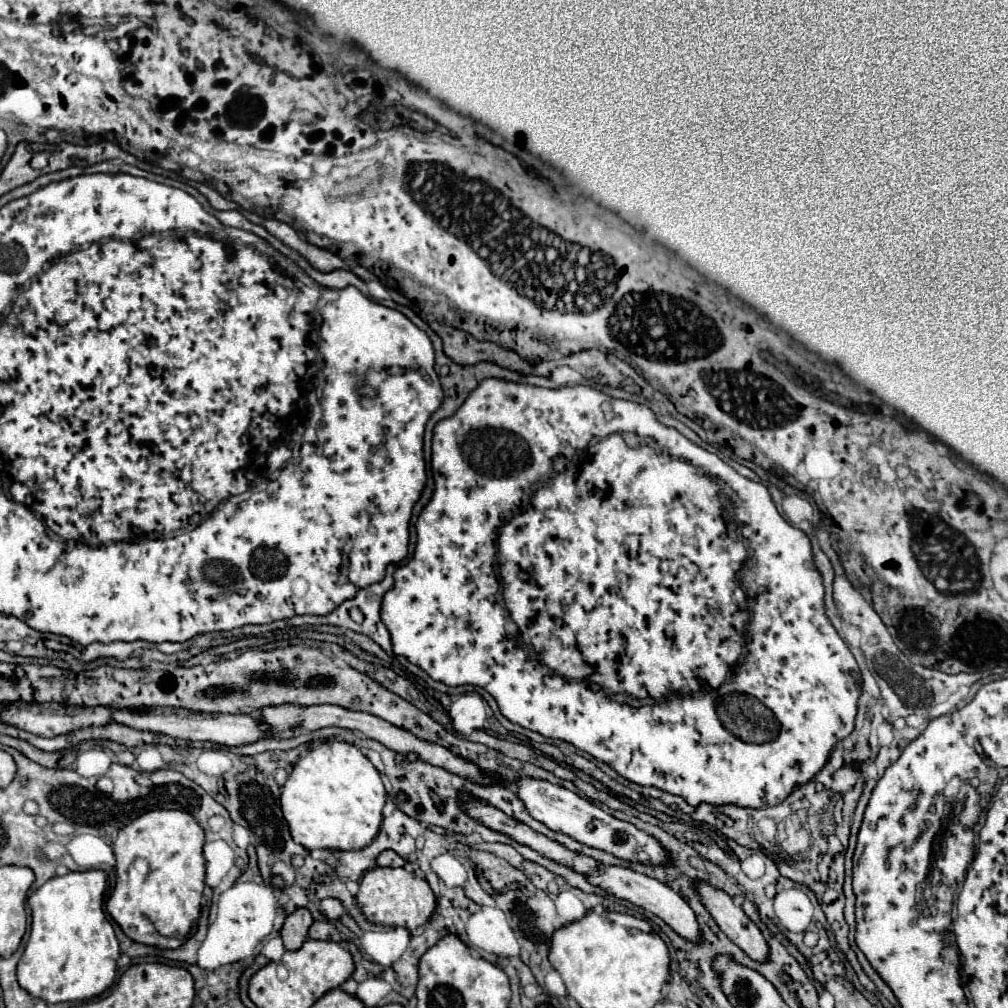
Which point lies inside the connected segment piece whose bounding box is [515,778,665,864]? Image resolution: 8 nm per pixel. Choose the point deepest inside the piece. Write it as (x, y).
(560, 809)

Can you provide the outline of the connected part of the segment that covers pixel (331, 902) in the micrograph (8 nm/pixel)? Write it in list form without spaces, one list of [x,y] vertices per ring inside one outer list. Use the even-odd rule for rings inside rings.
[[[325,898],[325,900],[321,900],[321,902],[319,902],[319,910],[321,910],[321,914],[325,914],[327,920],[339,920],[339,918],[345,914],[343,904],[341,904],[339,900],[335,900],[335,898]]]

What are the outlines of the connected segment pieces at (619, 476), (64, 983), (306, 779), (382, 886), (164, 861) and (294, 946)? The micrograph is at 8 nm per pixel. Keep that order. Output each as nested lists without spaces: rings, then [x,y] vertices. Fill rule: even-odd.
[[[487,378],[485,382],[481,382],[481,386],[477,386],[477,390],[473,390],[473,394],[469,394],[469,402],[465,402],[465,406],[461,406],[461,410],[457,410],[457,414],[453,418],[445,418],[445,422],[439,422],[435,426],[431,466],[433,466],[433,476],[435,476],[435,492],[433,492],[431,502],[423,508],[423,512],[415,524],[415,528],[417,528],[415,554],[413,554],[411,562],[397,566],[397,570],[393,574],[395,586],[383,598],[381,620],[385,622],[387,630],[391,632],[393,652],[397,656],[405,656],[411,664],[425,670],[433,680],[443,682],[445,686],[461,686],[461,684],[479,686],[497,700],[501,714],[507,720],[511,720],[513,724],[539,732],[541,736],[547,736],[547,738],[565,740],[565,742],[573,744],[575,748],[591,754],[599,762],[609,764],[619,776],[623,776],[635,784],[641,784],[641,786],[655,786],[669,794],[677,794],[691,806],[697,806],[701,802],[707,802],[713,806],[735,804],[735,806],[749,806],[749,808],[775,806],[791,794],[795,784],[805,784],[811,778],[815,778],[815,774],[827,762],[833,746],[841,738],[851,734],[855,714],[857,714],[857,700],[861,694],[859,668],[857,668],[857,662],[855,662],[853,654],[849,652],[847,644],[839,638],[839,634],[829,624],[829,620],[823,612],[823,582],[821,582],[819,570],[813,566],[809,538],[799,528],[793,528],[787,520],[783,520],[783,516],[777,512],[777,508],[769,496],[769,490],[763,484],[743,478],[731,466],[727,466],[719,456],[707,452],[701,446],[695,446],[685,436],[681,436],[675,428],[669,428],[669,426],[663,426],[661,422],[657,422],[655,414],[647,406],[609,398],[607,394],[603,394],[591,386],[549,390],[549,388],[521,386],[515,382],[501,382],[497,378]],[[603,402],[609,402],[613,406],[611,420],[607,420],[601,410]],[[621,434],[637,434],[639,438],[653,438],[657,442],[657,446],[663,450],[663,454],[655,452],[649,446],[639,446],[639,450],[629,448]],[[593,438],[597,438],[601,442],[597,442],[589,448],[585,470],[577,464],[571,464],[569,470],[565,470],[553,478],[555,462],[559,458],[573,458],[577,452],[585,450]],[[705,474],[709,474],[711,478],[719,478],[717,482],[725,482],[725,486],[729,486],[729,490],[733,494],[737,494],[731,500],[731,504],[733,504],[731,508],[733,508],[733,518],[739,524],[739,534],[743,536],[745,544],[741,542],[741,536],[735,530],[731,530],[727,524],[731,514],[727,514],[721,506],[719,484]],[[535,488],[539,488],[539,490],[533,494],[527,512],[523,512],[525,492],[531,492]],[[497,532],[499,532],[499,558],[501,558],[499,574],[505,582],[503,598],[511,612],[513,622],[521,630],[523,644],[519,642],[519,638],[507,634],[507,630],[505,630],[505,624],[509,618],[507,608],[497,600],[499,590],[501,590],[497,568],[495,568],[497,566],[497,550],[495,550]],[[745,594],[753,600],[751,608],[749,608],[751,618],[749,618],[747,626],[745,626],[745,618],[747,618]],[[741,630],[745,630],[747,650],[745,650],[745,646],[741,646]],[[525,646],[533,648],[539,654],[539,658],[555,674],[561,674],[563,677],[545,676],[543,666],[539,664],[537,658],[533,660],[529,656],[529,650]],[[741,650],[745,650],[745,658],[739,660],[731,682],[725,682],[727,676],[731,674],[729,662],[737,662],[737,658],[741,656]],[[581,682],[587,682],[591,688],[609,690],[611,694],[623,692],[623,694],[639,698],[639,700],[645,700],[649,696],[657,702],[641,706],[641,708],[633,708],[633,706],[613,700],[609,694],[605,694],[601,690],[595,692],[587,684],[581,684]]]
[[[103,870],[69,872],[65,876],[55,876],[47,880],[39,890],[35,890],[27,898],[27,904],[31,908],[31,927],[29,942],[17,964],[17,980],[29,994],[45,1000],[47,1004],[91,1000],[103,994],[115,982],[117,958],[121,956],[121,952],[113,926],[103,912],[105,888],[107,874]]]
[[[347,742],[321,744],[301,758],[281,788],[281,810],[289,832],[307,850],[361,850],[377,836],[387,792],[377,768]]]
[[[373,868],[365,872],[365,876],[359,882],[359,892],[355,898],[363,916],[371,924],[403,926],[407,930],[423,926],[437,906],[435,894],[429,888],[429,884],[423,878],[407,872],[405,868]]]
[[[153,810],[129,826],[121,828],[115,842],[113,852],[117,858],[117,882],[105,903],[105,909],[111,918],[121,926],[127,938],[133,942],[155,946],[155,948],[169,948],[175,950],[197,928],[199,912],[201,912],[201,896],[205,888],[205,858],[203,858],[203,844],[205,832],[195,822],[189,812],[181,810]]]
[[[299,908],[293,914],[287,916],[283,928],[281,928],[281,938],[285,950],[299,950],[303,942],[307,940],[307,930],[313,924],[313,918],[307,908]]]

